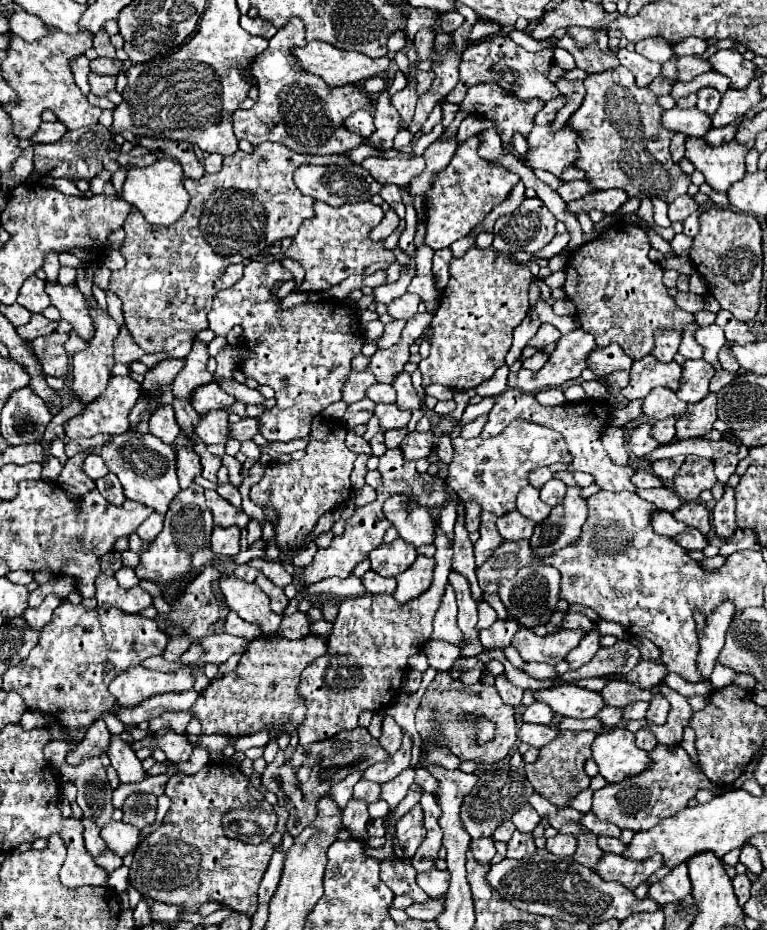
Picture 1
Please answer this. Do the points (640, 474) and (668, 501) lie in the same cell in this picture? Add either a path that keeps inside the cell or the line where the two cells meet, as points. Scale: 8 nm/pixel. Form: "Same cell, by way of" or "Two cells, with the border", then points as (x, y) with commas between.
Two cells, with the border (636, 488), (652, 489), (664, 487), (666, 484)

